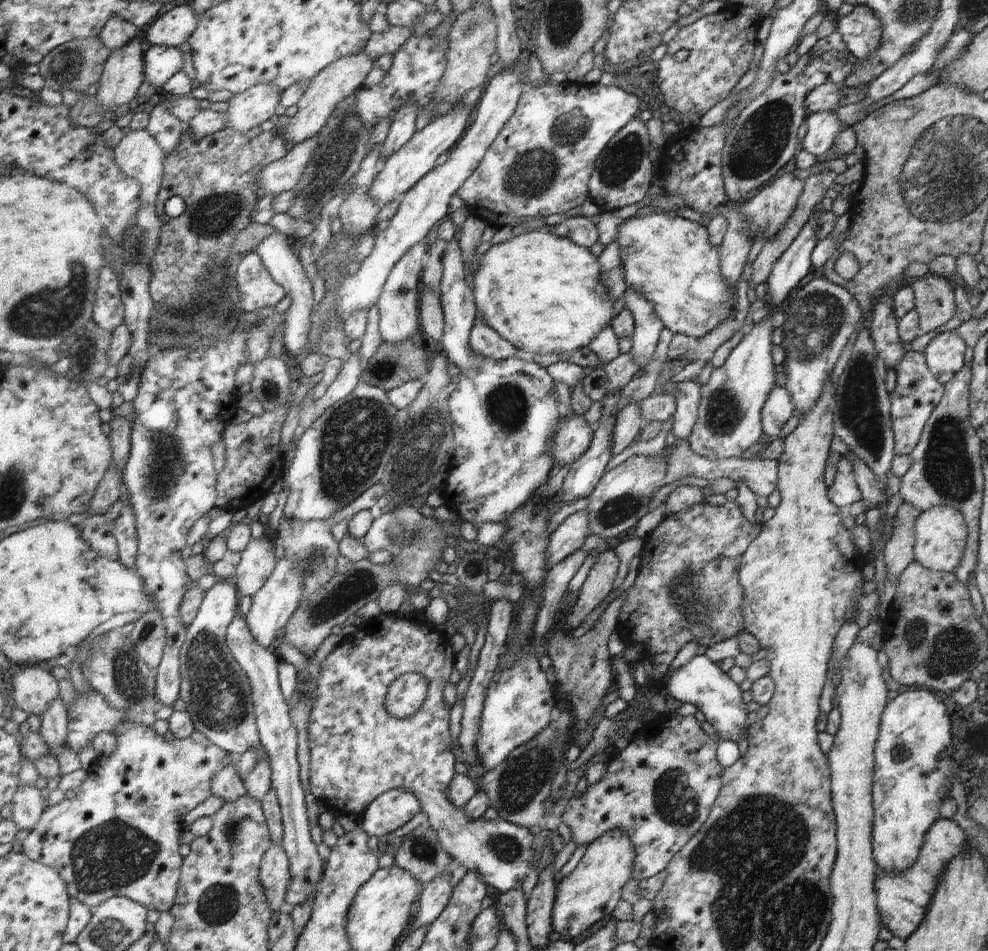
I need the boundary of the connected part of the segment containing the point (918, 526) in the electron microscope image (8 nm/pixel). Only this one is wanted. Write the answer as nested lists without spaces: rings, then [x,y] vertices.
[[[933,506],[927,512],[921,512],[915,520],[915,546],[913,554],[917,564],[931,572],[945,572],[953,574],[967,550],[967,528],[963,514],[951,506]]]

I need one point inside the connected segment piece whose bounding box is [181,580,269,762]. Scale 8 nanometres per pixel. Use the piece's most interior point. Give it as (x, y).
(218, 694)

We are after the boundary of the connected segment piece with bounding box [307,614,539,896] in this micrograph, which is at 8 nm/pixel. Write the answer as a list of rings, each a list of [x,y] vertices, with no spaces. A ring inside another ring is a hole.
[[[381,614],[379,618],[365,622],[359,632],[347,630],[345,640],[325,658],[325,662],[321,664],[319,690],[315,692],[319,700],[315,702],[311,718],[307,722],[311,752],[309,788],[317,800],[325,802],[331,814],[355,814],[359,822],[363,820],[367,808],[375,800],[379,800],[379,796],[391,790],[407,790],[417,794],[423,804],[423,812],[427,814],[427,824],[441,836],[441,842],[449,856],[453,856],[453,860],[465,866],[469,872],[479,872],[489,886],[497,888],[505,896],[513,890],[521,890],[525,878],[535,868],[533,842],[537,842],[539,836],[533,836],[525,826],[517,826],[505,820],[469,820],[463,808],[455,808],[447,800],[445,792],[457,774],[455,754],[449,750],[449,744],[453,740],[449,728],[451,708],[445,702],[445,690],[453,674],[455,652],[451,638],[443,632],[437,632],[433,626],[435,624],[407,618],[407,614],[403,618]],[[411,672],[423,674],[429,680],[429,698],[423,704],[421,712],[417,712],[413,718],[393,718],[393,714],[385,710],[385,694],[391,690],[399,676]]]

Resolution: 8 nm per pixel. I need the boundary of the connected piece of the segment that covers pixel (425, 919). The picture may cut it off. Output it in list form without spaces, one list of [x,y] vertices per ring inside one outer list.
[[[445,872],[437,878],[433,878],[429,884],[425,884],[425,890],[421,894],[421,912],[411,926],[411,930],[417,930],[421,926],[431,926],[447,908],[447,904],[453,898],[455,888],[451,886],[451,874]]]

